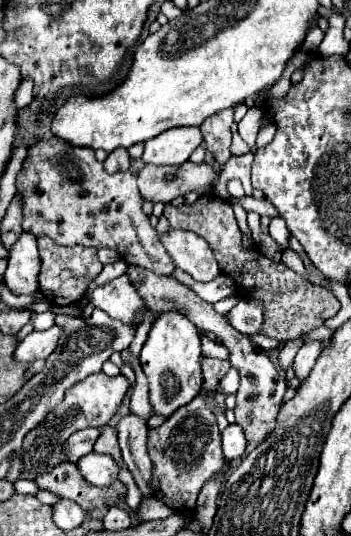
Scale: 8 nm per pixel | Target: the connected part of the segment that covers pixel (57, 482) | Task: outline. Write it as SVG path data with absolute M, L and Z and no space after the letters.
M64 462L56 466L56 470L40 474L40 478L36 478L36 484L38 488L50 490L60 498L74 500L86 512L90 512L92 508L112 506L126 496L126 486L120 480L116 480L110 488L88 486L88 482L80 478L80 470L76 470L76 464L72 462Z

